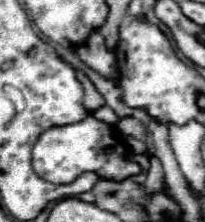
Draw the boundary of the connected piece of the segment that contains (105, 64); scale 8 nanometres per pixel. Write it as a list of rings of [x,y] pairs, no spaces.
[[[92,33],[88,43],[78,47],[76,53],[90,69],[94,69],[104,79],[118,79],[116,55],[114,55],[114,51],[106,49],[104,37],[100,37],[100,33]]]

